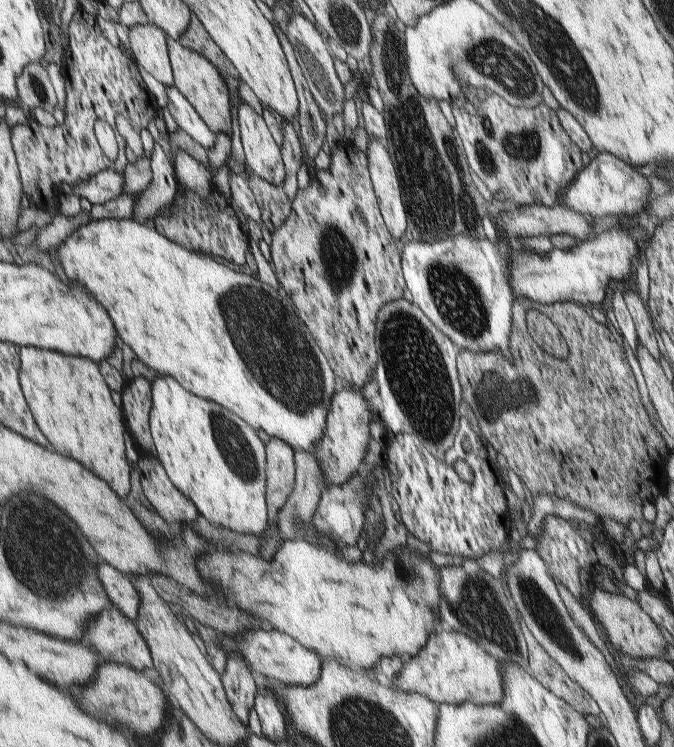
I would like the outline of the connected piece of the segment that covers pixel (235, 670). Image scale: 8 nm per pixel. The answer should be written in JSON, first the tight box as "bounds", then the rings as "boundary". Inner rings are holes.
{"bounds":[223,652,257,728],"boundary":[[[236,652],[228,657],[223,680],[236,718],[248,728],[249,713],[254,709],[257,687],[248,664]]]}

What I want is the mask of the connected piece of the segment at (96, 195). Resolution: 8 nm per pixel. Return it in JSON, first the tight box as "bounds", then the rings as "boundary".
{"bounds":[73,170,126,204],"boundary":[[[104,170],[90,180],[82,180],[73,190],[78,197],[89,199],[95,204],[108,204],[110,200],[118,200],[124,196],[126,176],[116,170]]]}

